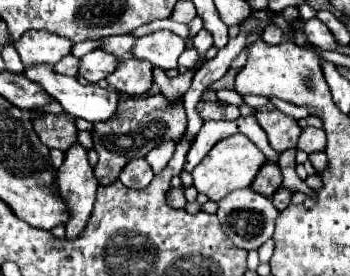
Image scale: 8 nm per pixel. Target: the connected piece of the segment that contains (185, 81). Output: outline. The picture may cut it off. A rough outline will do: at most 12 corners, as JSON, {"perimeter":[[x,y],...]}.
{"perimeter":[[197,68],[183,76],[167,78],[163,70],[153,70],[153,80],[169,102],[185,96]]}

